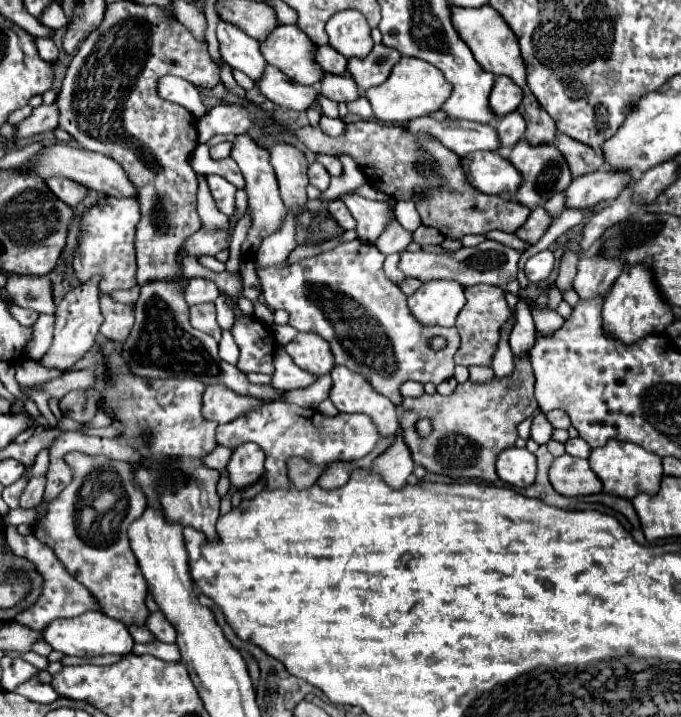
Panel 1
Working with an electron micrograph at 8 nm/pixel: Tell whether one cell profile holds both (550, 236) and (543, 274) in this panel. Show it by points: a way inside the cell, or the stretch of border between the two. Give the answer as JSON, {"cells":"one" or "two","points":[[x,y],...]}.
{"cells":"two","points":[[530,283],[525,274],[527,260],[531,256],[543,252],[543,250],[550,249]]}

